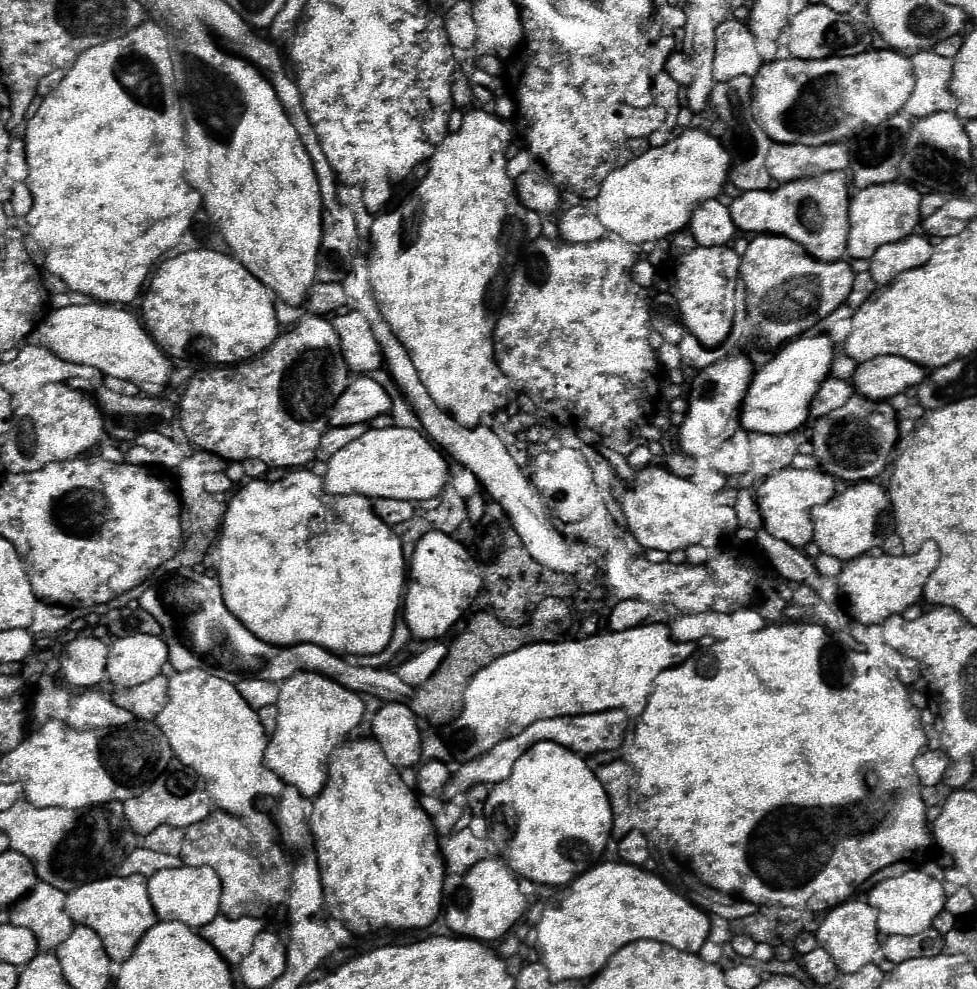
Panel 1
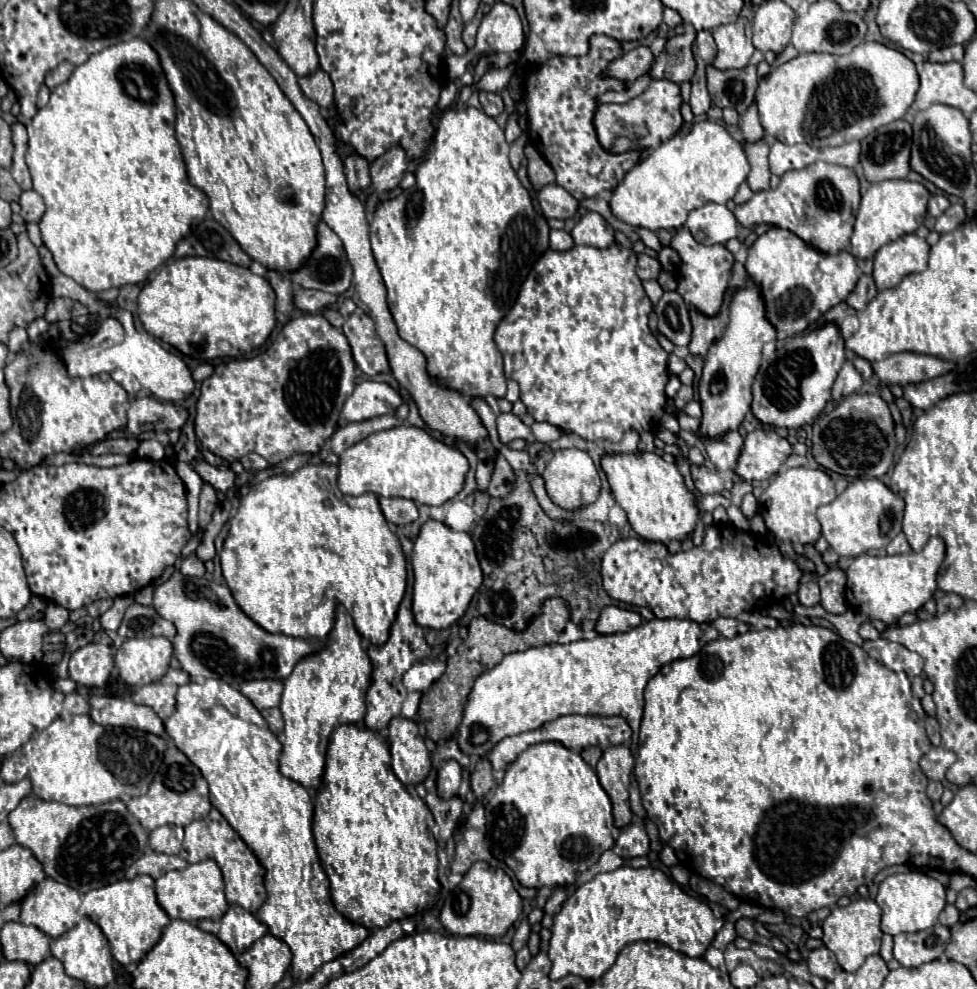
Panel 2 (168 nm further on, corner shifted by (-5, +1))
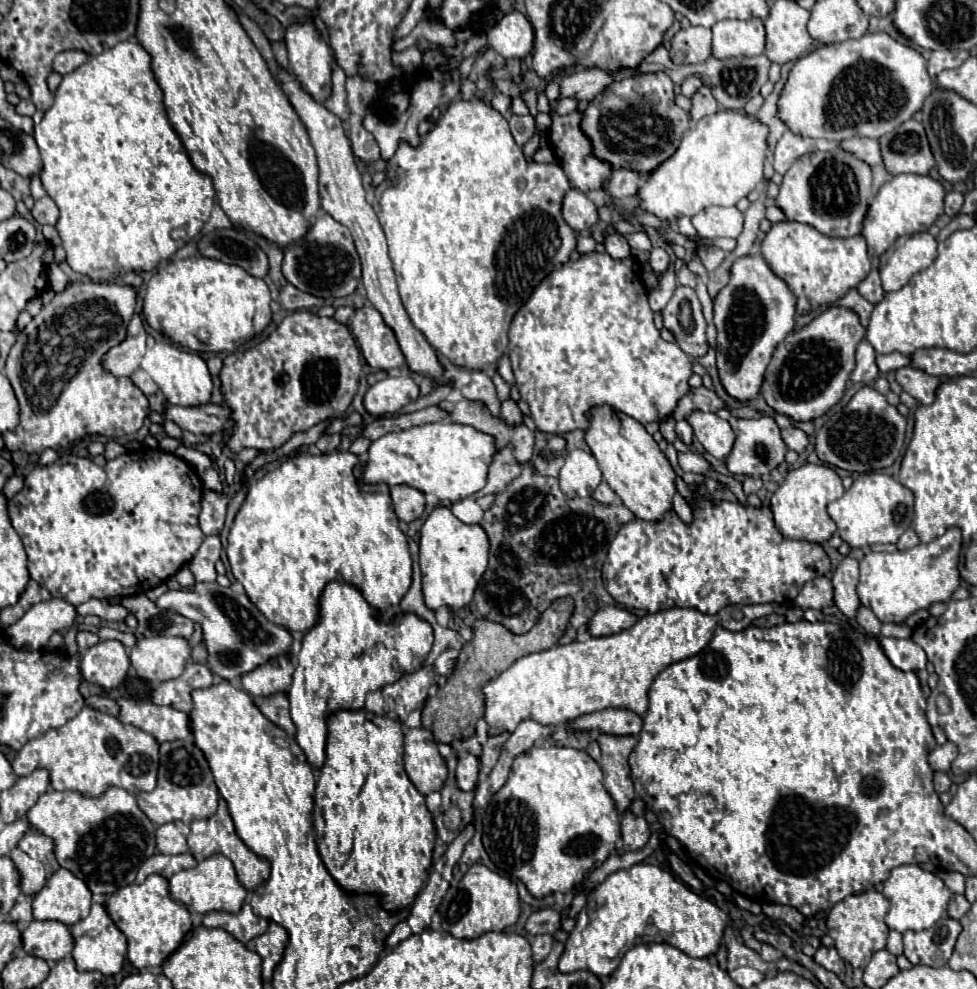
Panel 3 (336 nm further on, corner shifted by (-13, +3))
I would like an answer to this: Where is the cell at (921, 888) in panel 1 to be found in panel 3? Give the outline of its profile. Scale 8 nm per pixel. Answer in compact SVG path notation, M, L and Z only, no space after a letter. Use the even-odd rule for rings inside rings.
M899 865L891 871L889 879L883 883L883 895L889 899L889 913L885 915L885 923L895 931L923 931L937 923L947 911L947 903L951 891L947 885L933 873L921 869L919 865Z

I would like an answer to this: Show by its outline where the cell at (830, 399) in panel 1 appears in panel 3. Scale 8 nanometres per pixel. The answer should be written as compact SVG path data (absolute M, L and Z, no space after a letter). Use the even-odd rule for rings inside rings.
M863 339L857 345L857 367L851 375L851 381L855 383L873 383L875 377L879 377L879 369L875 363L875 349L867 339Z

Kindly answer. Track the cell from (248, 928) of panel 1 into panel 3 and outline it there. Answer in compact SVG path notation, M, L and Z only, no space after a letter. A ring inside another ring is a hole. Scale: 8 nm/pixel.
M247 903L235 915L223 913L223 911L211 911L203 917L203 925L205 927L221 927L221 929L229 931L241 943L249 943L253 937L263 935L267 931L267 919L255 915Z

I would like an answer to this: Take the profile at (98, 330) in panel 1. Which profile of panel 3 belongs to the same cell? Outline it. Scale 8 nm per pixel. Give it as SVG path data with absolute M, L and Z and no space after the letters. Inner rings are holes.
M157 343L153 349L147 349L147 353L141 361L141 369L145 369L153 377L153 381L159 385L159 389L163 391L165 399L171 405L197 407L197 405L209 403L209 399L211 399L213 381L211 381L207 363L195 353L177 349L171 343Z

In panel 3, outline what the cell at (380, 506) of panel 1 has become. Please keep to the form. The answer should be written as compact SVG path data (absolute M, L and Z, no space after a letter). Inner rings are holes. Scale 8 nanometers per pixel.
M409 485L391 487L391 499L395 505L395 513L401 521L415 521L425 511L425 495Z

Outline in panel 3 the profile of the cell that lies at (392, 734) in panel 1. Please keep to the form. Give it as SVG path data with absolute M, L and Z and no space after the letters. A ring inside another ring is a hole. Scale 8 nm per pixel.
M411 729L405 735L405 771L421 795L441 791L447 779L447 765L437 751L429 729Z

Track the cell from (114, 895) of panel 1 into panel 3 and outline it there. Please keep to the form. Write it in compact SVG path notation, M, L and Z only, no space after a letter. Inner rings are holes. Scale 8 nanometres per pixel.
M149 875L141 885L127 885L119 889L105 901L105 905L109 917L125 933L129 941L127 957L137 969L163 965L163 961L179 949L179 941L187 937L187 929L193 927L189 909L171 897L169 883L163 875Z

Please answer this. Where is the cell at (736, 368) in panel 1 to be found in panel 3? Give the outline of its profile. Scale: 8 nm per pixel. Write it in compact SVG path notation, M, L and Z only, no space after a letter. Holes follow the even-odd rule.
M759 253L735 259L735 263L731 265L729 283L713 299L713 323L717 327L717 369L719 369L721 383L731 397L739 401L747 401L759 395L765 369L773 357L777 343L781 343L795 327L795 315L797 315L795 305L797 299L793 291L787 287L787 283L781 277L777 277L771 271L767 261Z

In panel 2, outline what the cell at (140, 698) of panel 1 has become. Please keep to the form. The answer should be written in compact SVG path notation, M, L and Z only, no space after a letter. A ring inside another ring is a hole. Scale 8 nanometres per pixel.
M169 669L167 675L163 675L159 681L143 685L141 689L133 691L133 701L137 705L151 707L157 717L167 719L175 711L175 693L179 685L185 685L189 681L189 675L181 669Z

